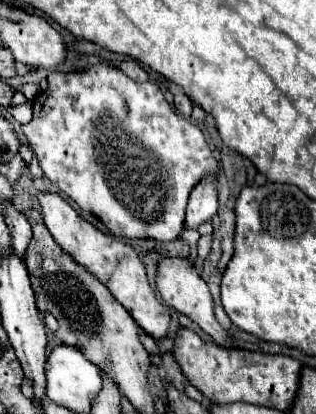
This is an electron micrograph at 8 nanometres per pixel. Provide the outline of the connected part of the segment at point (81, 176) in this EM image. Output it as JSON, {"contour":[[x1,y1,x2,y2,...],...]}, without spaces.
{"contour":[[99,63,99,65,91,65,83,71,73,71,73,73,51,73,47,77,49,87,45,91,39,91,33,99,33,119,27,125,21,125,21,131,27,137,27,143,31,147,31,151,37,155,39,165,45,173,47,179,51,179,51,183,55,183,63,193,67,193,81,209,91,211,93,215,97,215,113,235,117,237,127,237,127,239,157,239,157,241,173,241,179,237,179,233,183,231,183,223,185,223,185,207,187,207,187,197,191,193,191,189,205,177,205,173,215,173,219,169,211,149,207,147,205,135,203,131,189,123,187,119,183,119,181,115,177,115,171,105,167,103,163,91,155,85,155,83,137,83,133,79,129,79,121,69]]}

